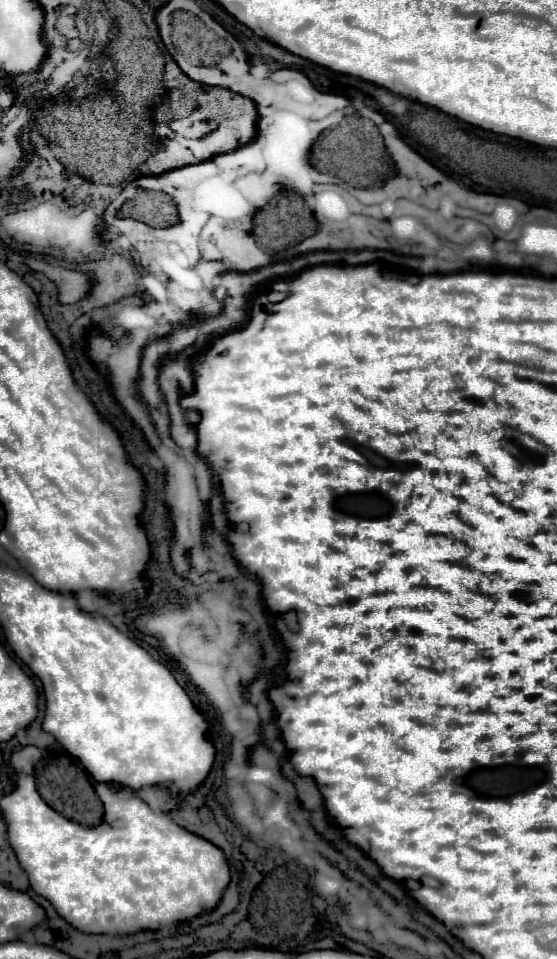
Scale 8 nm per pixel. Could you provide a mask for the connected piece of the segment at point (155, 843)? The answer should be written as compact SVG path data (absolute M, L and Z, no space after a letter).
M34 746L13 753L11 763L19 777L17 789L1 799L1 811L7 821L9 843L15 849L21 867L27 871L31 887L49 899L71 927L83 933L131 935L169 925L175 927L201 913L211 913L219 905L223 891L231 883L231 869L219 847L185 831L169 815L151 811L151 807L135 793L127 789L113 791L103 783L95 783L95 791L105 805L105 823L93 829L81 827L61 817L41 799L35 786L35 767L41 760L40 750Z

